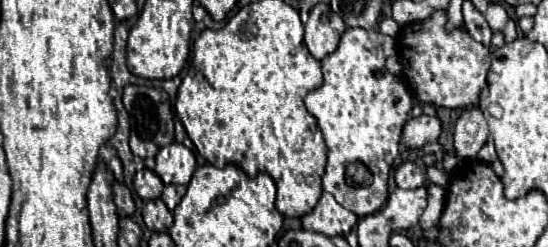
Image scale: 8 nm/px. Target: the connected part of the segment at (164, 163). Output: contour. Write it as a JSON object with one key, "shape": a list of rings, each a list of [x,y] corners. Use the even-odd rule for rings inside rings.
{"shape":[[[181,143],[161,147],[155,161],[157,161],[155,173],[163,179],[165,185],[187,185],[197,169],[193,151],[189,151]]]}

